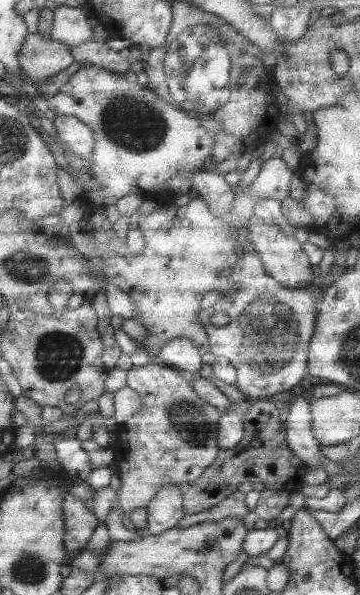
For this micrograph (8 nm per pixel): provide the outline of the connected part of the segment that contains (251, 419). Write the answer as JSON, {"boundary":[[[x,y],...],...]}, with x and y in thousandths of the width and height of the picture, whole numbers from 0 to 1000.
{"boundary":[[[733,671],[697,676],[700,682],[681,699],[686,728],[658,753],[617,756],[589,787],[578,788],[542,812],[514,818],[511,837],[519,866],[564,862],[608,849],[664,825],[664,815],[683,808],[733,812],[758,824],[800,817],[831,817],[844,798],[858,792],[836,771],[808,761],[794,741],[794,711],[781,706],[781,691],[761,681],[761,672]]]}

